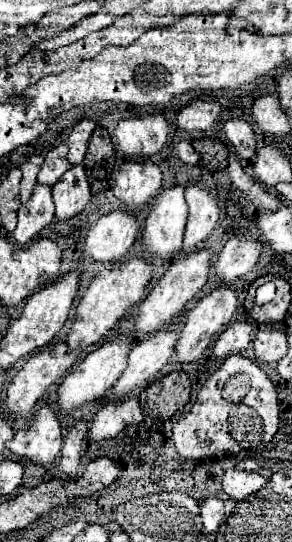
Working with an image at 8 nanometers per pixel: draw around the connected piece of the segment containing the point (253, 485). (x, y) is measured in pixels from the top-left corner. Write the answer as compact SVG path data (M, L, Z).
M228 469L222 479L222 491L236 501L242 501L250 493L256 493L260 487L264 487L268 479L258 475L258 473L246 473L246 471L236 471Z

